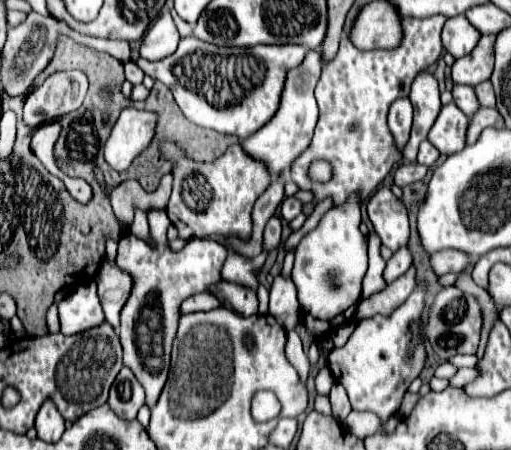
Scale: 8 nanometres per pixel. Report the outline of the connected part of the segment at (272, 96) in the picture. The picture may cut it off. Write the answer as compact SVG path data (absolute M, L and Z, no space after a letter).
M184 37L180 39L178 51L174 55L164 57L160 61L138 59L136 63L146 75L150 75L154 81L162 81L172 91L182 113L188 119L194 119L196 125L246 139L254 131L262 129L276 115L288 69L298 67L304 55L306 55L306 47L302 45L256 45L250 49L238 49L238 47L216 47L196 37Z

